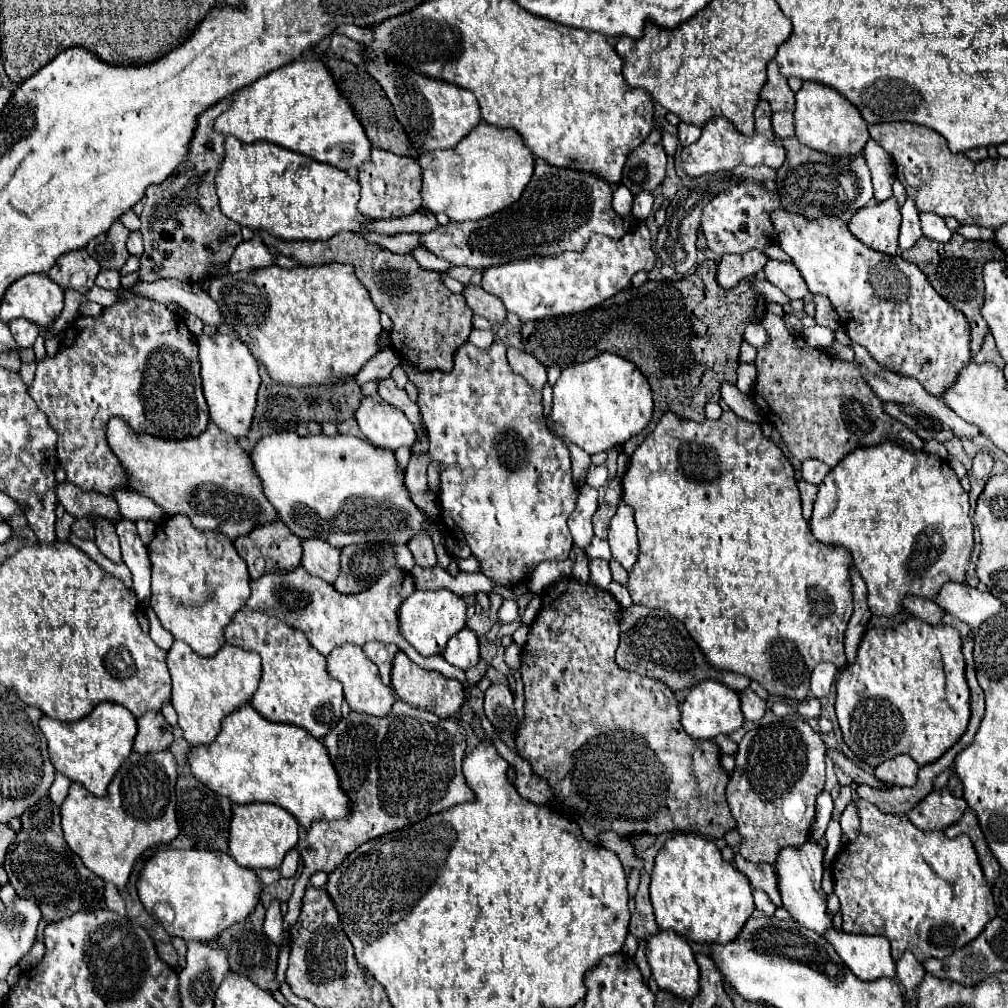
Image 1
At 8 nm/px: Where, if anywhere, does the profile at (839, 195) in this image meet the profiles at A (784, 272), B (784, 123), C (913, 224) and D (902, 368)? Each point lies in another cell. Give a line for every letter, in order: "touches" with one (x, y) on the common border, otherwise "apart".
A: apart
B: touches (785, 136)
C: apart
D: touches (808, 216)

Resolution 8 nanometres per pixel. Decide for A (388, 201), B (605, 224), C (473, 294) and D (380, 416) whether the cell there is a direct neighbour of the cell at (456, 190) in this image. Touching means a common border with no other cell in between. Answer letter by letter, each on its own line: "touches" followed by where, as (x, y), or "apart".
A: touches (421, 184)
B: touches (502, 208)
C: apart
D: apart

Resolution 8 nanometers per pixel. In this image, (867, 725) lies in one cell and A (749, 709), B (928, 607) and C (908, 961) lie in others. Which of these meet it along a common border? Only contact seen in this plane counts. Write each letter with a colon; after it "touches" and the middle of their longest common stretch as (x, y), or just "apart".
A: apart
B: touches (926, 620)
C: apart

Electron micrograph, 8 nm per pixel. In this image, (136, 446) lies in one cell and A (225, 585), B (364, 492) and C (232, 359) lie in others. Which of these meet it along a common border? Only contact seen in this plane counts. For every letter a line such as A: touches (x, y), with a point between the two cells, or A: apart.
A: touches (200, 528)
B: touches (261, 486)
C: touches (222, 431)

